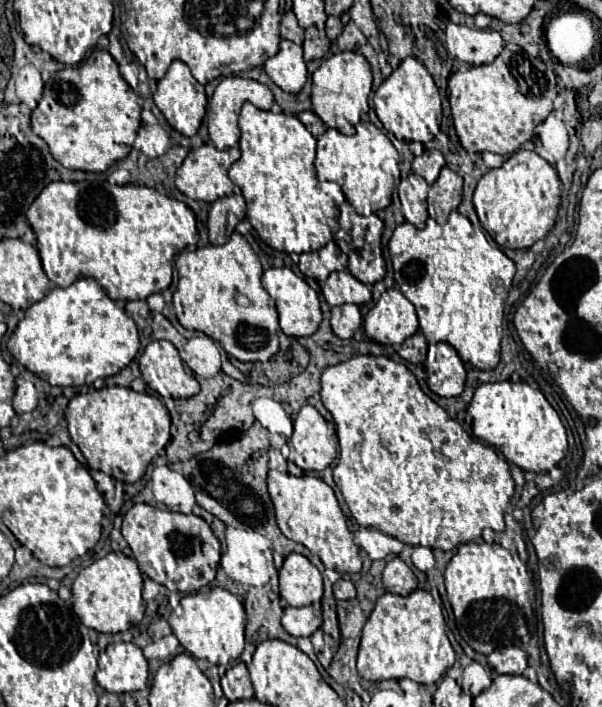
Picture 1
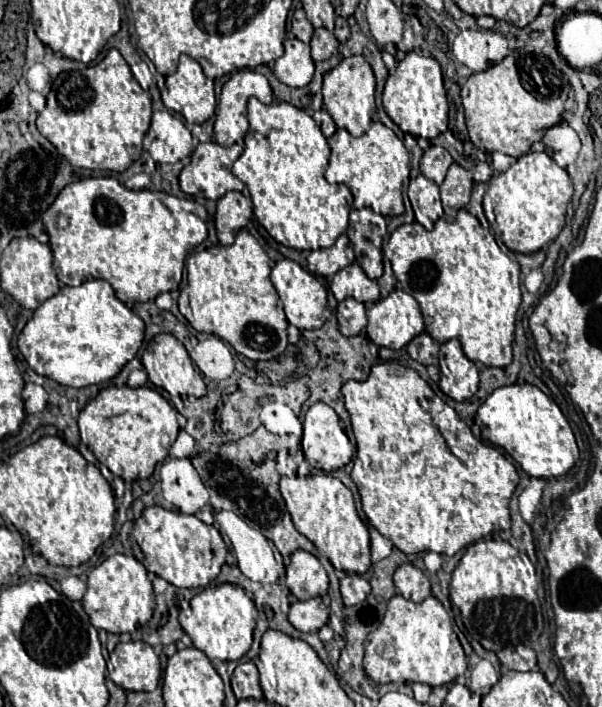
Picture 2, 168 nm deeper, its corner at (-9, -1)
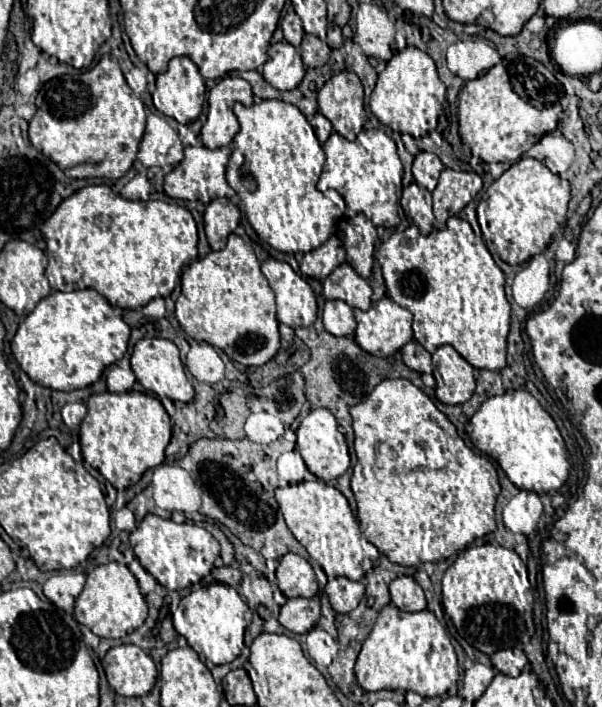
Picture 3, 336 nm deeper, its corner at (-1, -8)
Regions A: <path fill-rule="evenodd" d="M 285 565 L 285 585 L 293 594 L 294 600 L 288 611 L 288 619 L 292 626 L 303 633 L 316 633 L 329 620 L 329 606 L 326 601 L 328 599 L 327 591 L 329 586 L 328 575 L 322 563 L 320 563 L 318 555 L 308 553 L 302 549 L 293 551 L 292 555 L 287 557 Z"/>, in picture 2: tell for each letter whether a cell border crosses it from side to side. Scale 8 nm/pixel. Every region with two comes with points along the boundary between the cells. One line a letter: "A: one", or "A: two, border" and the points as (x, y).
A: two, border (294, 599), (306, 599), (318, 595), (325, 599)

